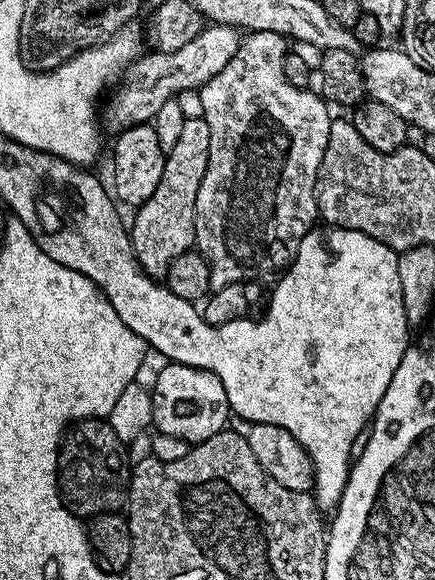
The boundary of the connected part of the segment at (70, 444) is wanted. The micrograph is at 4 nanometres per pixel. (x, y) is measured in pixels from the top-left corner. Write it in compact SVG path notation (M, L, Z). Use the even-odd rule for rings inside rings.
M104 418L79 421L65 431L60 441L56 480L60 484L60 501L75 516L101 516L103 512L117 511L125 503L130 483L130 460L128 464L124 450L126 444L119 440Z

